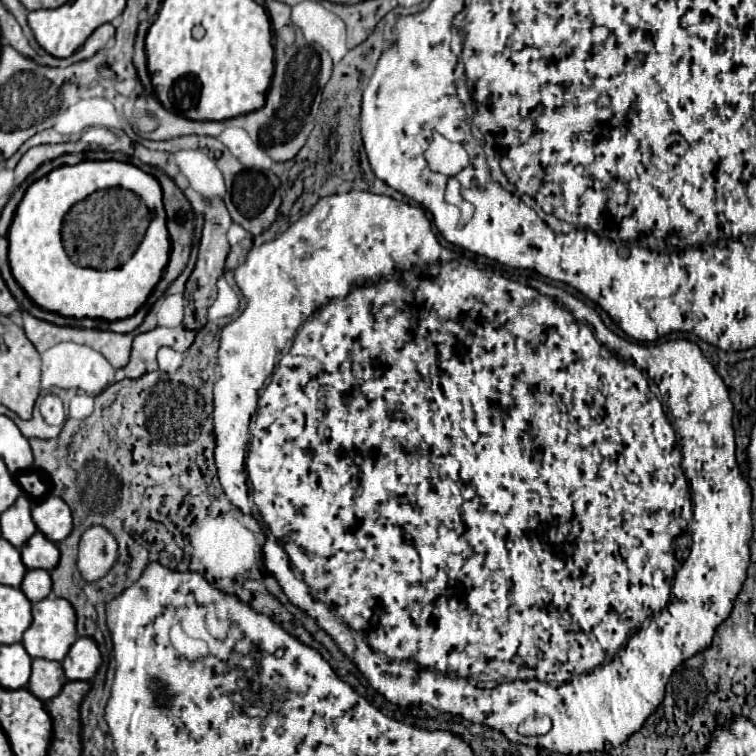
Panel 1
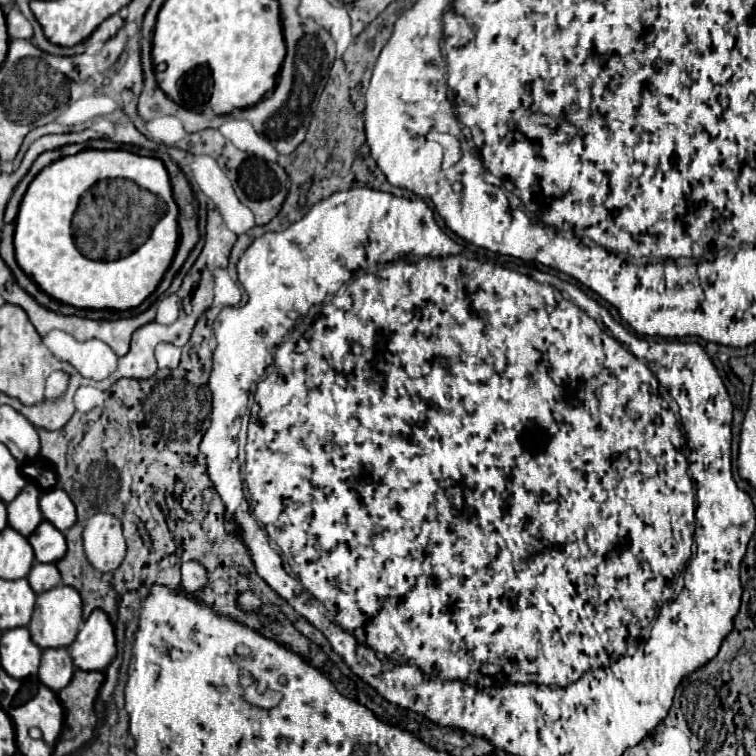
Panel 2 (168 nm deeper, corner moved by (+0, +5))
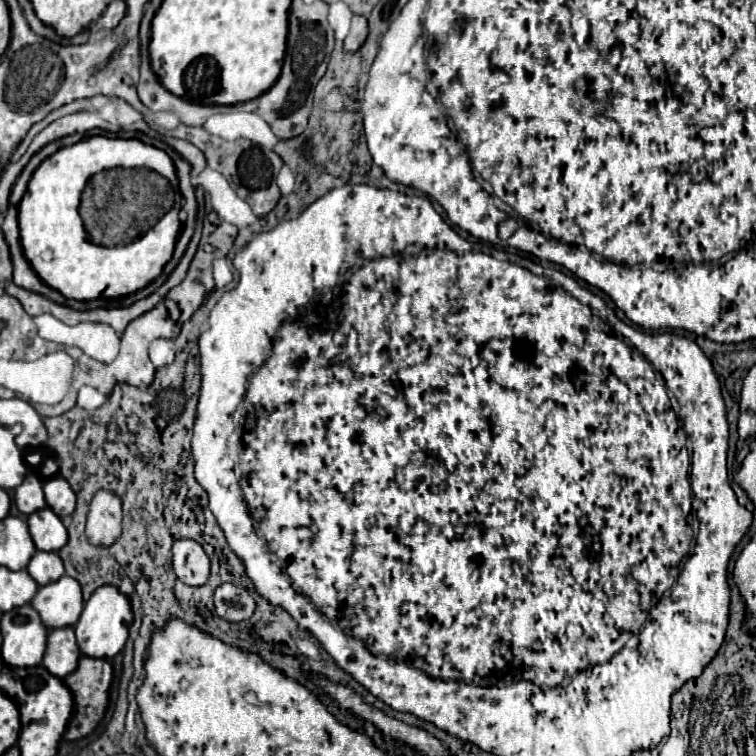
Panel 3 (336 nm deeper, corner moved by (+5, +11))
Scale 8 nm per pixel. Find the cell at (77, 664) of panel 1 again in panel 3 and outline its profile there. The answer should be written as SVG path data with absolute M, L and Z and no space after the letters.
M110 584L96 588L82 610L78 624L74 626L82 654L92 658L114 658L128 640L128 626L132 624L132 620L134 614L132 614L130 598L126 594L122 594L116 586Z

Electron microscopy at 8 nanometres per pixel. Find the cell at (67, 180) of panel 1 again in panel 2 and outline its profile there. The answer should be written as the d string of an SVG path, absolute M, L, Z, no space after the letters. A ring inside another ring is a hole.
M83 150L45 166L29 184L15 218L17 264L47 296L75 308L137 308L161 282L175 256L177 240L177 206L171 196L169 174L163 162L157 158L137 156L127 150ZM107 178L127 178L137 182L141 188L161 196L167 204L167 214L159 224L153 226L147 242L131 244L129 254L119 254L115 260L89 260L83 258L73 244L71 218L81 194L99 180Z

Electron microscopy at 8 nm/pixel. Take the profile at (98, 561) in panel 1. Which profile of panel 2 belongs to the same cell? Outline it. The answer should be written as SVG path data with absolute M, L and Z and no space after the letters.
M111 514L91 516L83 530L83 546L87 560L99 572L111 572L119 568L125 558L121 522Z

